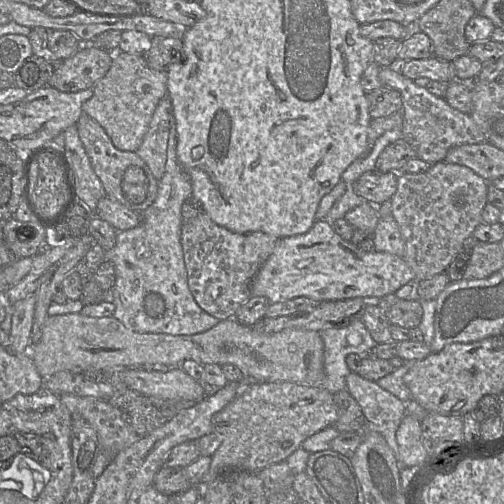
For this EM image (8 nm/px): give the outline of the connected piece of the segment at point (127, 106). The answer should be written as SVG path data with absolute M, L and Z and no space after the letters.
M117 51L114 52L110 69L92 90L92 97L82 105L83 113L104 128L115 148L136 153L149 129L159 101L167 95L167 71L149 68L143 55Z

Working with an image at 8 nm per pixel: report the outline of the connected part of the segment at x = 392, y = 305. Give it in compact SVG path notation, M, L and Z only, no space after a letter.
M393 293L371 302L377 303L390 324L406 329L419 327L423 316L421 301L404 300Z

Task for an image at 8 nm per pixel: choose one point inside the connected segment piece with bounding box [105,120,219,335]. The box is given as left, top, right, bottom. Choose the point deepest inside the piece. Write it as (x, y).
(151, 295)

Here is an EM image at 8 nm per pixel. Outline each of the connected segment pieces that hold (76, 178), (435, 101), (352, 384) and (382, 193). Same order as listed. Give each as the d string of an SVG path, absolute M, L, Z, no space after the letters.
M77 124L64 131L65 146L60 150L66 161L75 186L78 202L94 213L98 202L106 196L78 134Z
M380 67L379 79L383 88L391 88L401 94L403 101L402 139L417 153L417 157L429 164L444 161L448 150L462 144L483 144L486 137L470 115L452 108L444 98L417 86L395 68Z
M356 372L347 376L346 390L361 407L367 423L384 437L399 461L396 432L406 415L406 403L381 388L375 381L367 380Z
M370 171L362 174L354 183L356 195L364 198L368 203L379 206L391 200L397 191L399 173L380 173Z

